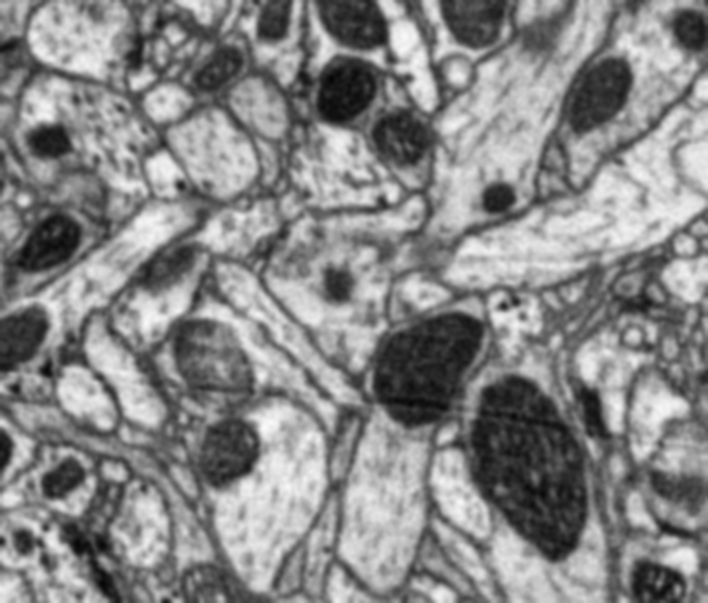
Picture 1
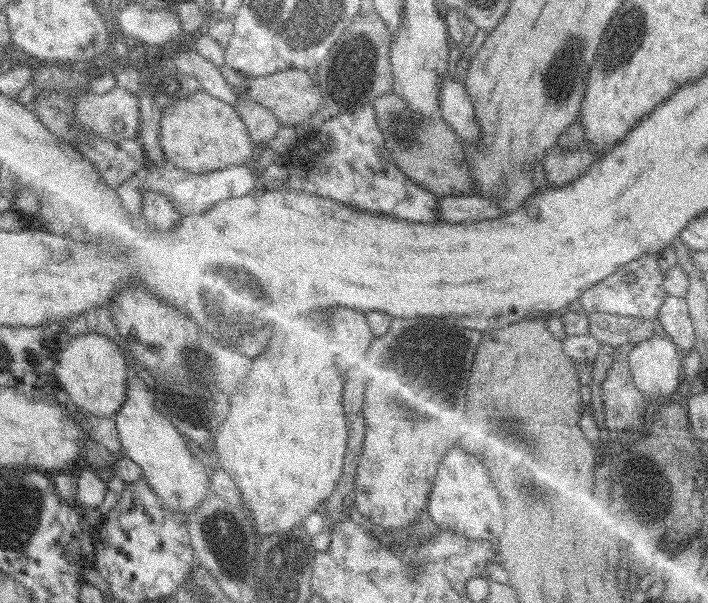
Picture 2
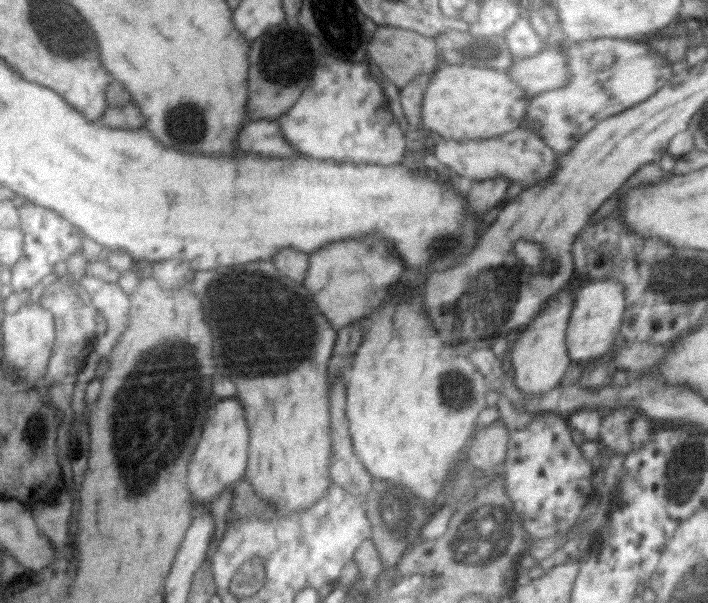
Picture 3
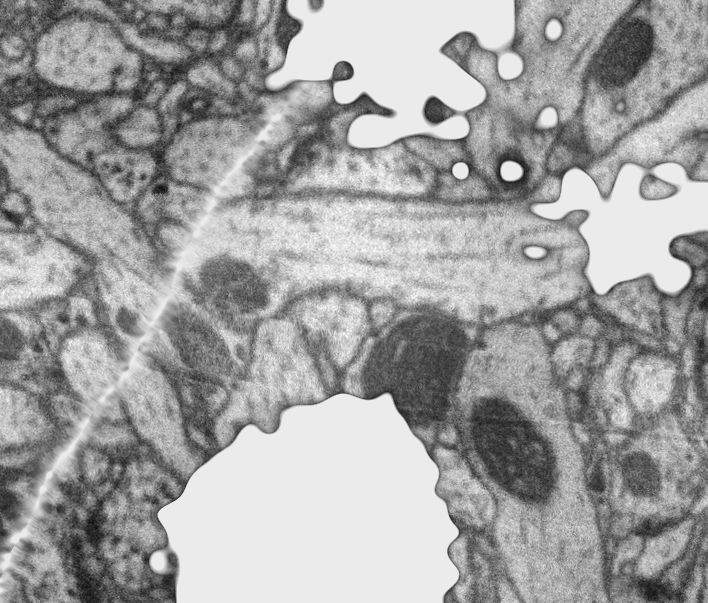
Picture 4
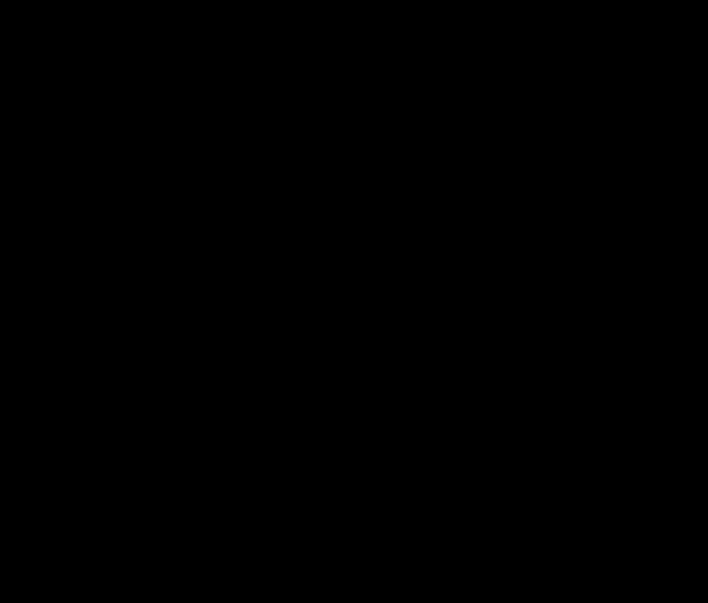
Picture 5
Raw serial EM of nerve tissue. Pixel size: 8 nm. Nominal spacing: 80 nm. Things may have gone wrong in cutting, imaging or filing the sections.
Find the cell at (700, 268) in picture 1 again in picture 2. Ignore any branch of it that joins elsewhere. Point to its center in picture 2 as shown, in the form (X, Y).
(674, 316)

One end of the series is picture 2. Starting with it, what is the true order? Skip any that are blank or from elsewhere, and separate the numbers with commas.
2, 4, 3, 1

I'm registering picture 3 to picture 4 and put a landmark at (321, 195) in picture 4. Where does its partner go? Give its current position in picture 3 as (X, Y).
(366, 156)

